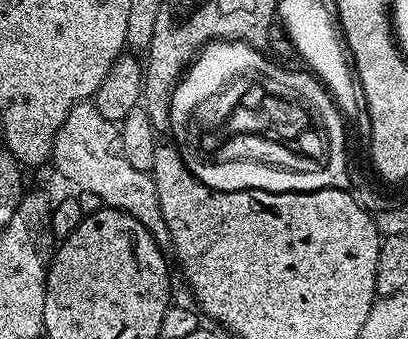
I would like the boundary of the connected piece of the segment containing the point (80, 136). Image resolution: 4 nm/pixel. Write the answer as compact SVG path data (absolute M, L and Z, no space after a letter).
M92 100L80 101L63 119L63 127L55 135L51 165L54 165L71 184L74 190L91 191L99 195L102 206L118 209L131 215L162 247L169 245L167 223L163 223L163 211L159 211L159 195L149 173L135 171L131 163L115 146L119 141L119 129L114 122L103 119Z

